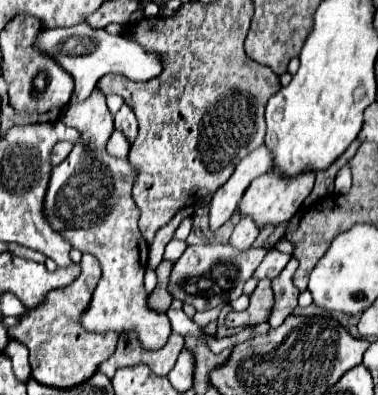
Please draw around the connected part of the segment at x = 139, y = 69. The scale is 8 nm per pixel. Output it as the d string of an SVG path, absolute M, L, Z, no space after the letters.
M79 23L75 27L45 29L37 37L37 45L45 53L51 53L51 57L55 57L55 61L59 61L59 65L69 69L69 73L73 75L74 79L72 100L77 102L81 102L91 95L93 87L97 85L97 81L103 75L119 73L133 81L151 81L151 79L159 77L159 73L163 71L163 57L159 53L147 51L137 41L133 41L125 35L111 35L103 29L93 29L87 23Z

